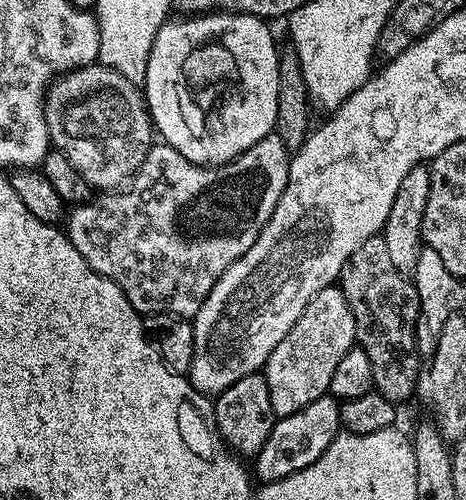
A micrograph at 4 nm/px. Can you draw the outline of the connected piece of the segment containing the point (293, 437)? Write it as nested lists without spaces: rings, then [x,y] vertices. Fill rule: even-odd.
[[[328,394],[309,402],[309,406],[297,410],[297,414],[278,417],[269,438],[265,438],[265,446],[261,446],[258,456],[254,457],[254,475],[268,484],[289,478],[289,474],[297,474],[297,470],[305,470],[305,466],[317,462],[341,431],[339,405],[340,401]]]

